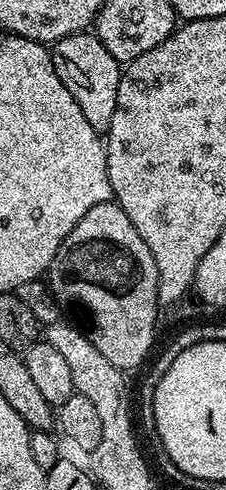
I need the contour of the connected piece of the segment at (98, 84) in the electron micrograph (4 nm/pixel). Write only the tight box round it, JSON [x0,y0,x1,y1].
[52,32,123,131]

